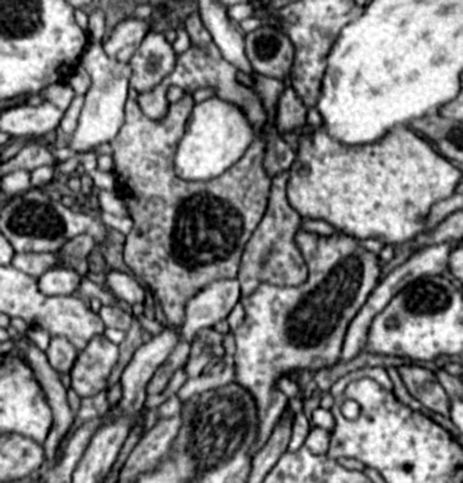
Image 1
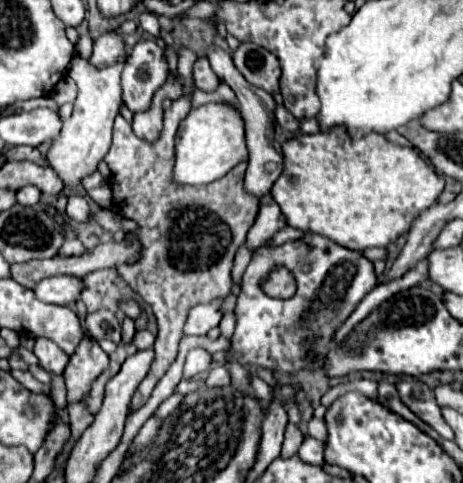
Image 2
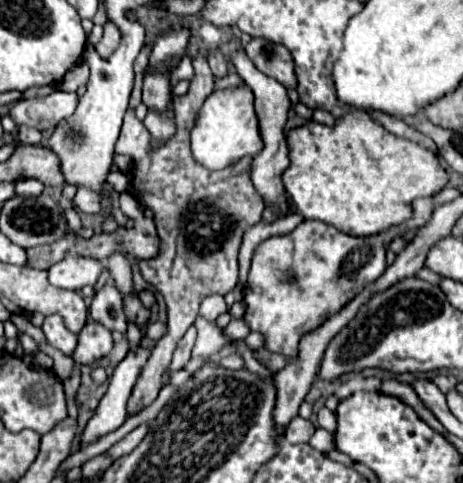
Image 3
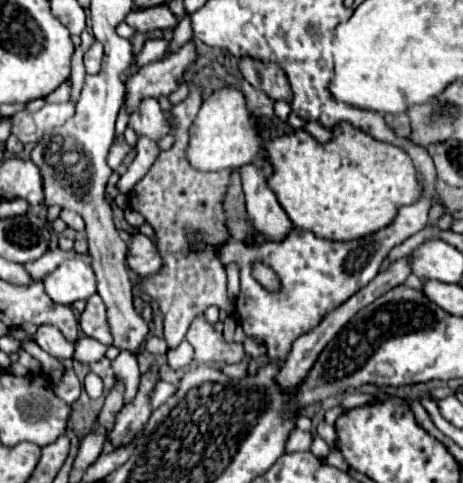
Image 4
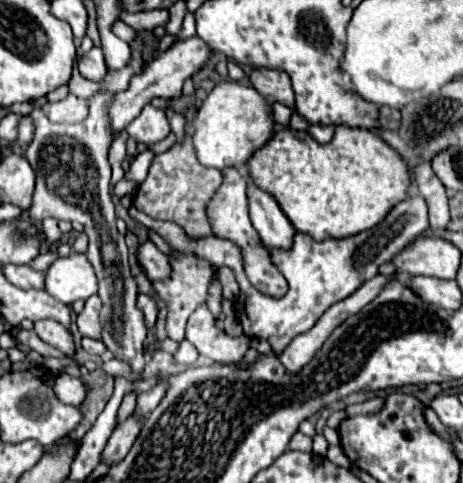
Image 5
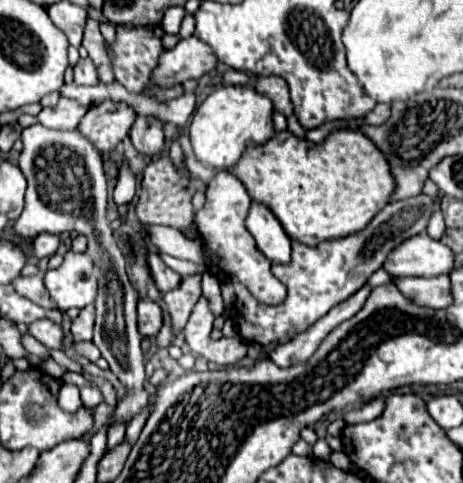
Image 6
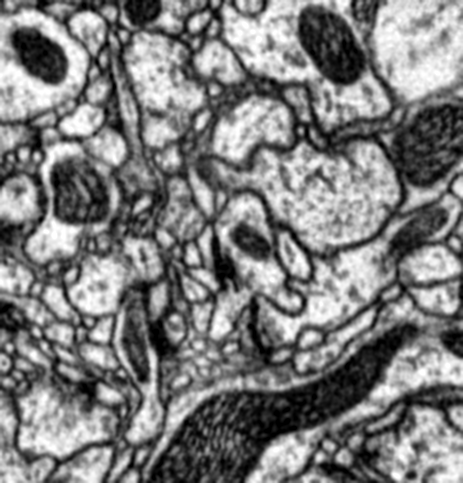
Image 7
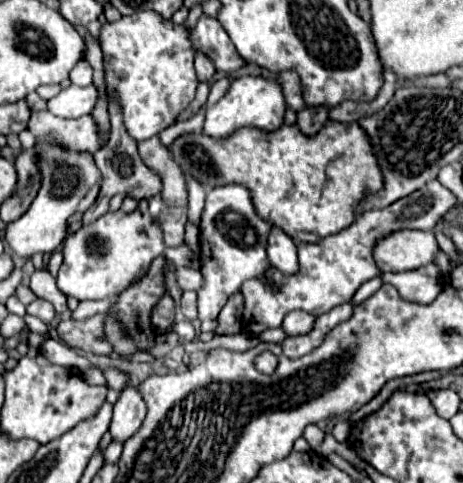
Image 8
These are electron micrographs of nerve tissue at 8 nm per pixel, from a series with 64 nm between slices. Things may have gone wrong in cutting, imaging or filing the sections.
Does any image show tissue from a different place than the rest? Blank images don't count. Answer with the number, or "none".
none

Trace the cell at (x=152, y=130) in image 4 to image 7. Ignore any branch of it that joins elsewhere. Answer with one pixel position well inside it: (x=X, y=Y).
(x=170, y=162)

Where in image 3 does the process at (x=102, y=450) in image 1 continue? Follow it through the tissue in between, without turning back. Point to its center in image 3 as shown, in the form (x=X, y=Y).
(x=111, y=416)

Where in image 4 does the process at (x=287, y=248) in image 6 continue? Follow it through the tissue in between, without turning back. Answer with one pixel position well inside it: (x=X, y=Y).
(x=262, y=204)

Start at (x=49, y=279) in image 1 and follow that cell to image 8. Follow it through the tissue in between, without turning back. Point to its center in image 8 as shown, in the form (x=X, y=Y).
(x=102, y=261)

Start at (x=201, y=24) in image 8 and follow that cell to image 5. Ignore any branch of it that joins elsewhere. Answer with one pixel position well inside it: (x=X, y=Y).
(x=164, y=78)

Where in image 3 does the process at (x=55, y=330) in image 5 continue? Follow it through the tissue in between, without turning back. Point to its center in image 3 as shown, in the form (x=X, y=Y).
(x=59, y=338)

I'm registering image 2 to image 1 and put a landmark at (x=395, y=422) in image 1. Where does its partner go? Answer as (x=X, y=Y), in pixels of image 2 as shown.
(x=384, y=432)

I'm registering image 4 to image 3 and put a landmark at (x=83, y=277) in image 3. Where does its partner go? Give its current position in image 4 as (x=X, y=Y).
(x=75, y=291)

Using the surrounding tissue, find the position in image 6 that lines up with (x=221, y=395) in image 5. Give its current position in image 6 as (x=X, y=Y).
(x=220, y=400)

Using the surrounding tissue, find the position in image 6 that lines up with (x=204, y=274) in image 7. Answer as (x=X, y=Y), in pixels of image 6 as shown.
(x=186, y=265)

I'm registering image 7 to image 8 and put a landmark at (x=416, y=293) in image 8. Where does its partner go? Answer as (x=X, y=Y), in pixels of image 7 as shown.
(x=432, y=305)

